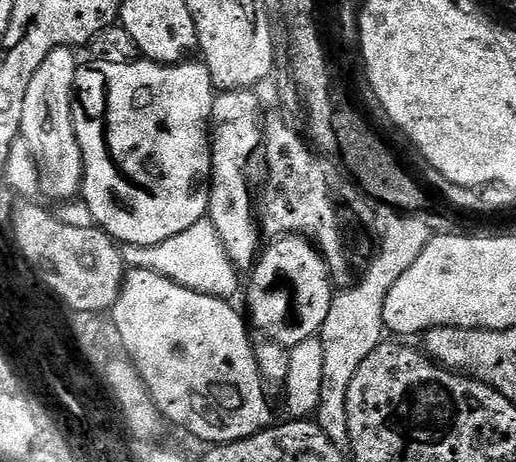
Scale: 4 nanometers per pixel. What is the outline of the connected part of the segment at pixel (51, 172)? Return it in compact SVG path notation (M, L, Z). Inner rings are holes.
M71 49L51 51L49 57L33 73L25 93L22 142L27 144L39 166L39 190L42 198L63 203L83 190L83 154L71 120L71 96L75 93L76 52Z

